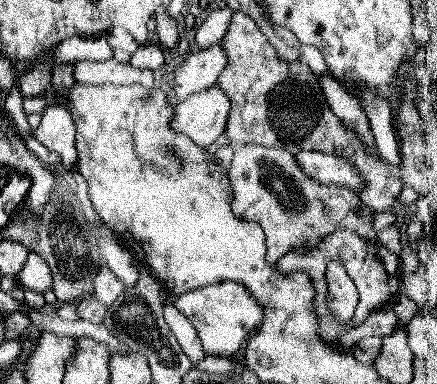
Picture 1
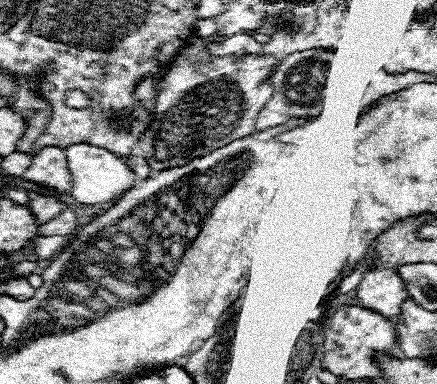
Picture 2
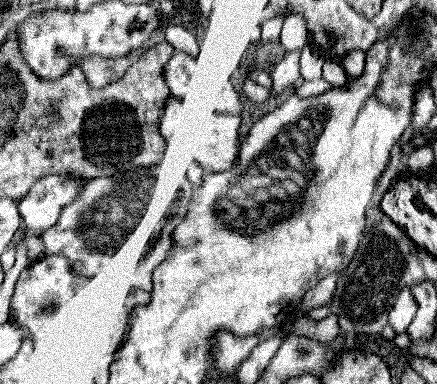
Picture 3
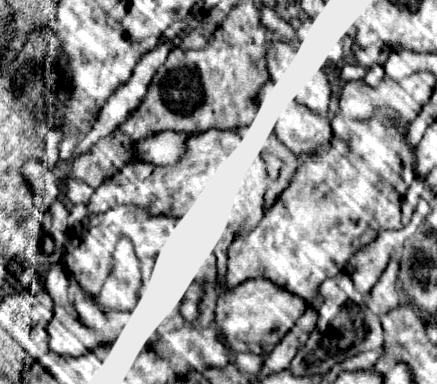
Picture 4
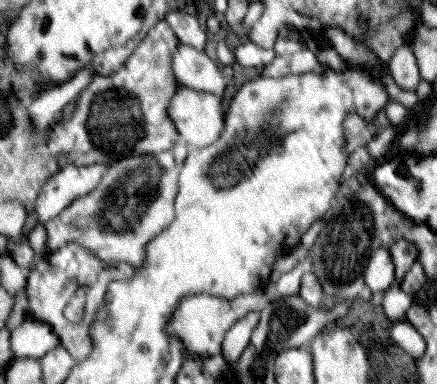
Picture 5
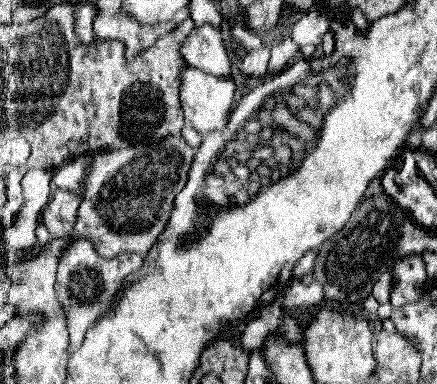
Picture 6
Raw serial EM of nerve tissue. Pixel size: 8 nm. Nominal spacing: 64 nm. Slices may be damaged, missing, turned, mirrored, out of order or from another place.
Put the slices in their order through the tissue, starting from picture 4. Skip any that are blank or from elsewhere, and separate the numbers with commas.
4, 1, 5, 3, 6, 2

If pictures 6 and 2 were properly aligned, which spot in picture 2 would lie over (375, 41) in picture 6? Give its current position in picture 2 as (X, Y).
(22, 344)

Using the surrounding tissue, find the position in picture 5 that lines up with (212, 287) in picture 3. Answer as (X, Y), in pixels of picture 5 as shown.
(192, 260)

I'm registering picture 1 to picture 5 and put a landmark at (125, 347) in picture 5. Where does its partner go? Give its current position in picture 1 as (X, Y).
(300, 336)

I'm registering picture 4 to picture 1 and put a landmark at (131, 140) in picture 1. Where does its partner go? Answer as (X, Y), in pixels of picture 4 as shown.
(364, 149)

